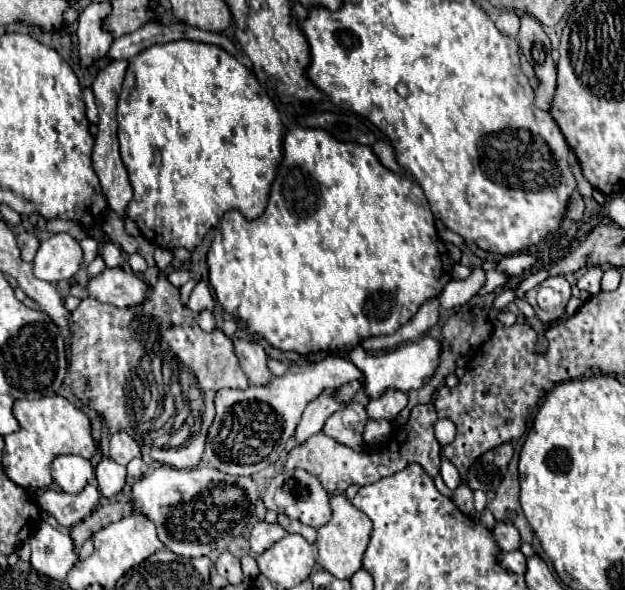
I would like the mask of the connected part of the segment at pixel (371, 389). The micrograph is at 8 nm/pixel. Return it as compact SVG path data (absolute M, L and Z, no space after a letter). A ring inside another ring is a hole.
M426 336L426 338L422 338L422 342L416 342L416 344L408 342L400 348L396 348L394 352L382 354L382 356L370 356L364 352L362 346L358 346L356 350L349 353L348 360L360 370L358 382L362 386L362 392L368 396L368 400L376 400L390 388L400 390L400 392L410 392L410 390L422 388L438 366L438 354L440 354L440 342Z

